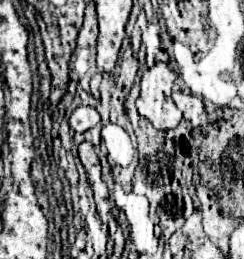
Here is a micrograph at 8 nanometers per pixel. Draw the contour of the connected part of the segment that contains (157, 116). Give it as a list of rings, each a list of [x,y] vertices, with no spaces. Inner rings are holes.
[[[156,62],[140,82],[140,98],[136,100],[138,114],[146,118],[156,130],[172,130],[180,124],[182,112],[172,100],[172,84],[176,72],[164,62]],[[146,78],[146,80],[144,80]]]

